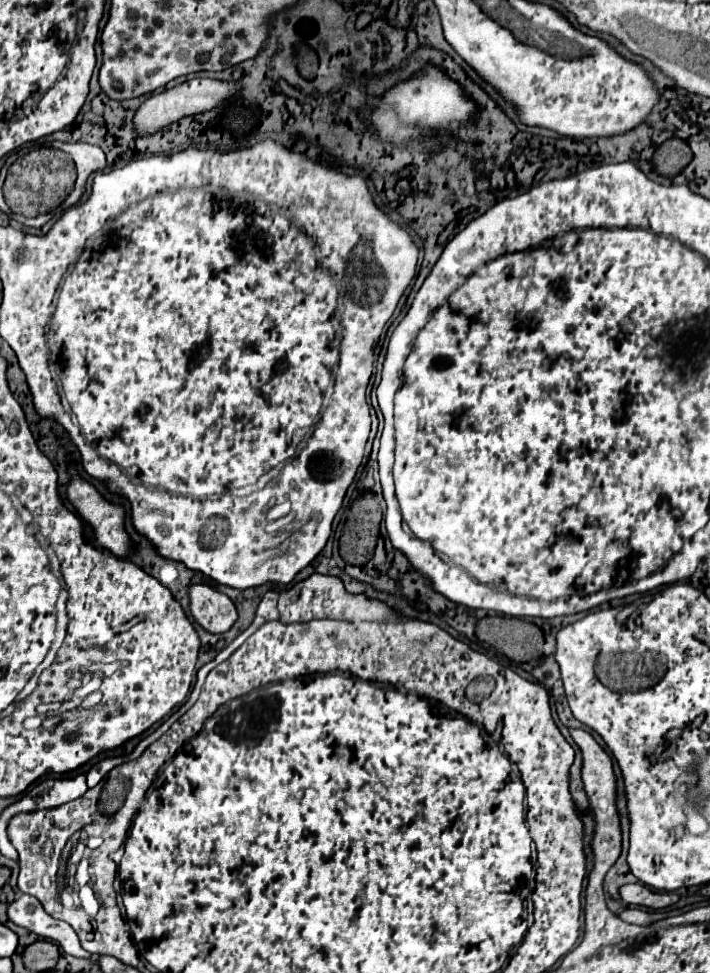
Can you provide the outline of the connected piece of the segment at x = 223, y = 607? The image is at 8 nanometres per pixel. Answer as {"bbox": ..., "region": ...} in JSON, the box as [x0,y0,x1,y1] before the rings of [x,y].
{"bbox":[190,585,238,633],"region":[[[208,585],[190,587],[190,611],[208,633],[226,633],[238,617],[230,597]]]}

